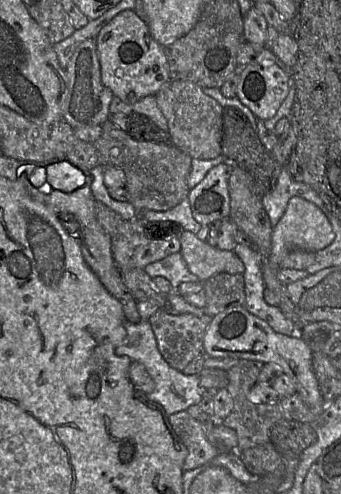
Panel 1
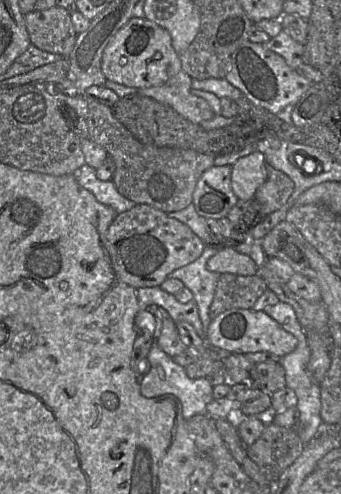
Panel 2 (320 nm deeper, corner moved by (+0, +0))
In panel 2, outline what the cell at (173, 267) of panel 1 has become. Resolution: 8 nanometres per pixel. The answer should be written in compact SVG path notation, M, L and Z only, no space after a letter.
M208 242L199 258L184 267L175 269L168 275L168 278L181 280L193 293L205 334L212 321L210 306L221 275L221 273L208 270L207 261L220 249L221 247L218 247L216 243Z

